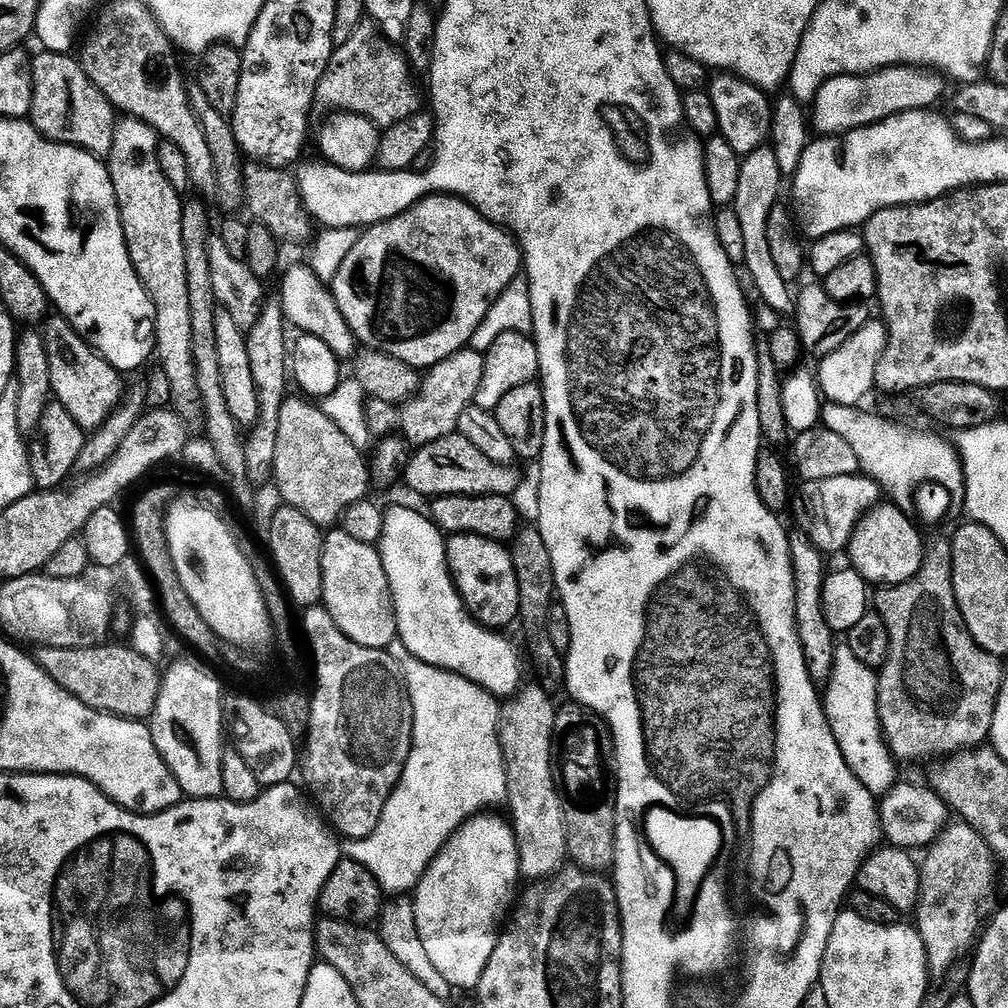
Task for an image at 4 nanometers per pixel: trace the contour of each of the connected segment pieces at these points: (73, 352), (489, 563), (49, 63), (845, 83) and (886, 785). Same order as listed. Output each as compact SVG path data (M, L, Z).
M51 317L47 324L44 337L55 399L69 410L80 428L92 430L101 427L122 402L121 373L96 353L64 317Z
M453 536L446 547L450 571L472 615L493 630L504 630L507 624L515 625L520 614L520 594L511 551L481 536Z
M40 50L30 63L34 102L31 123L53 144L72 144L93 156L107 157L114 146L118 112L84 72L83 63L75 55Z
M909 67L885 68L879 72L863 76L845 76L843 74L831 77L822 87L815 101L816 110L812 112L812 124L826 136L848 136L881 123L885 123L903 112L921 111L932 105L942 94L944 86L940 82L928 82L929 76L924 72L912 71Z
M844 642L835 649L835 660L830 673L832 681L826 692L826 711L828 720L832 723L832 732L840 743L846 762L850 770L866 786L866 790L873 797L883 797L898 783L896 776L897 761L884 741L884 731L880 729L880 715L878 714L878 690L880 681L877 673L871 668L862 666L858 658L854 658L851 643Z

